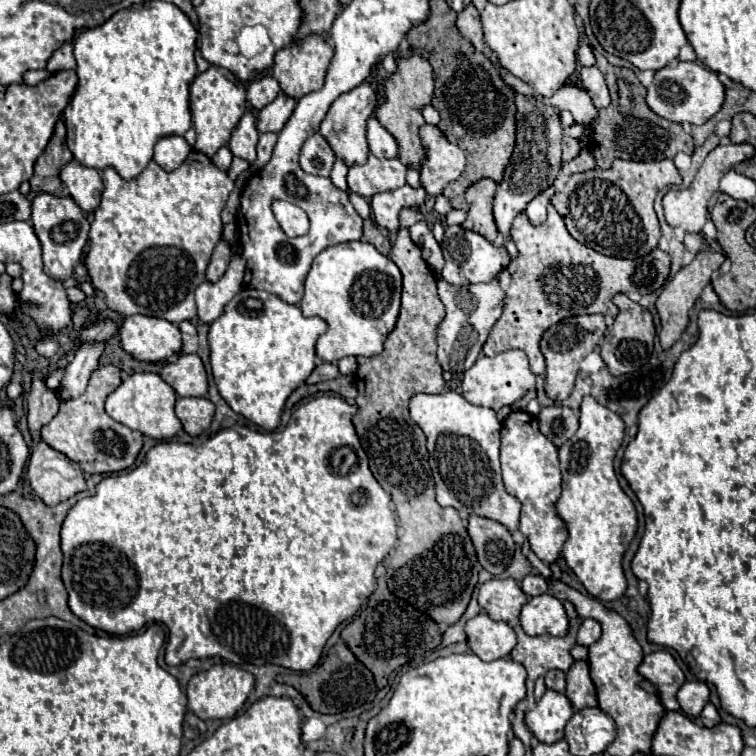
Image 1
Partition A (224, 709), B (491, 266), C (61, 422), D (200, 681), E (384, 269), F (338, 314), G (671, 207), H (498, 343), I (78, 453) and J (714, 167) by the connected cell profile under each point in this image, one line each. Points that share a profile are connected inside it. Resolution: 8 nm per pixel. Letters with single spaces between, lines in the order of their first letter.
A D
B
C I
E F
G J
H

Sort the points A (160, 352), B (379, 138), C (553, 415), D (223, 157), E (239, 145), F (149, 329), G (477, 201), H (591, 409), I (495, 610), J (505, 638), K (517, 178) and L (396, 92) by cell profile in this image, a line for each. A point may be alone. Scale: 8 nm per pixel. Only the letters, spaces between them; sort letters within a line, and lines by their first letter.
A F
B
C
D
E
G
H
I
J
K
L

